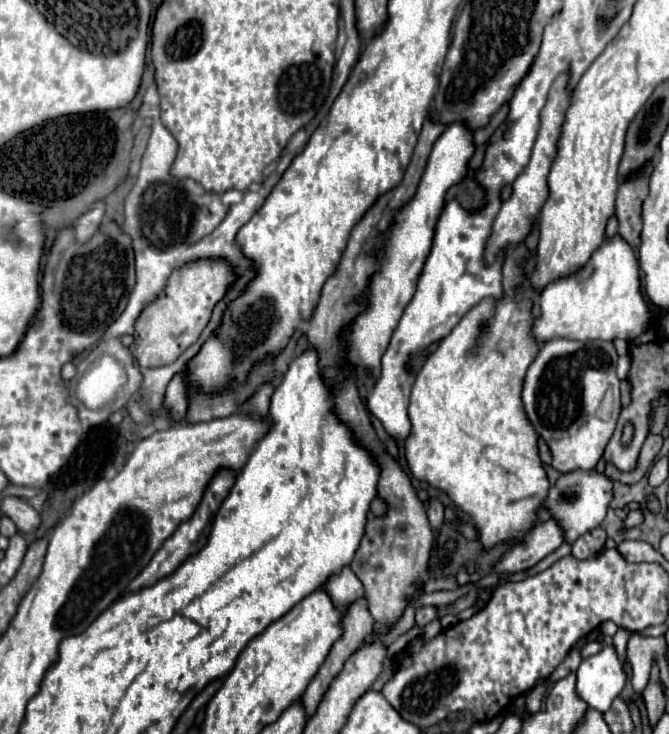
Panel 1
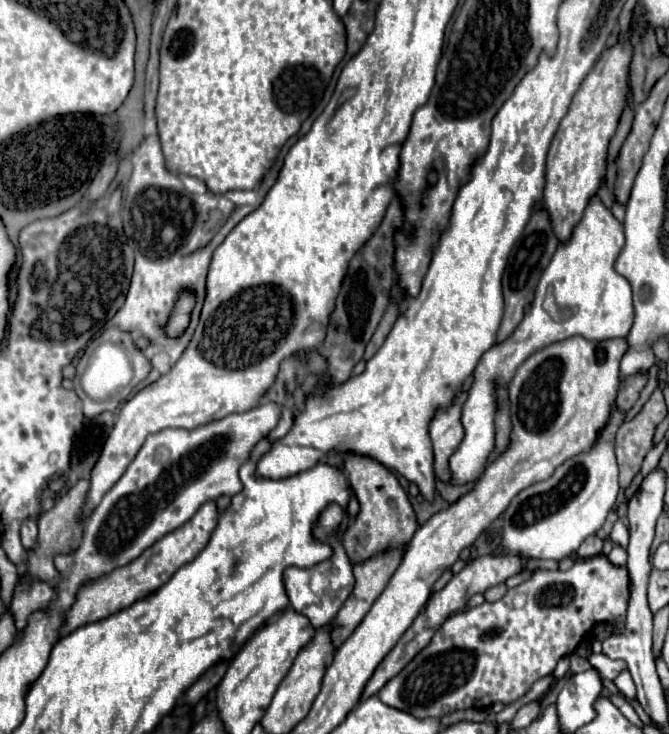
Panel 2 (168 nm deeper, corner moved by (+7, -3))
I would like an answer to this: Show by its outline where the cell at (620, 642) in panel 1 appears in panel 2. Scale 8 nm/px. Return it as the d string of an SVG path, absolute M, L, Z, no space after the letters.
M628 671L620 673L616 679L614 679L614 685L618 687L618 691L626 697L626 699L636 699L636 687L634 687L634 681L630 677Z

